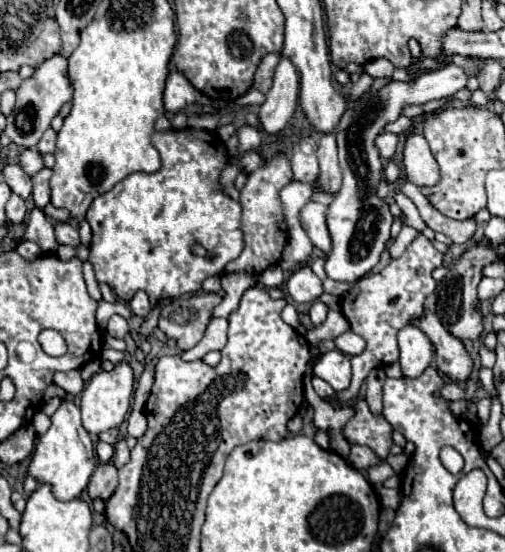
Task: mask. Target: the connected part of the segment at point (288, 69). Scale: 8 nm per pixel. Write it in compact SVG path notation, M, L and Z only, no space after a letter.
M281 55L275 69L273 87L265 95L259 111L259 123L267 133L279 133L291 115L295 113L299 101L299 73L289 57Z

